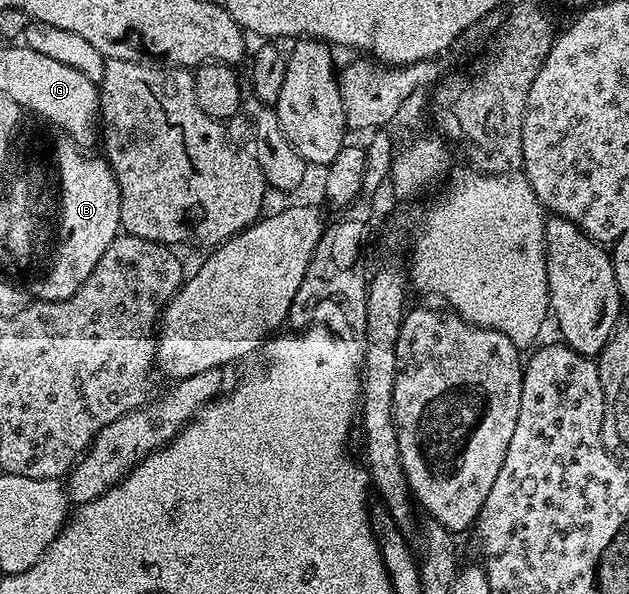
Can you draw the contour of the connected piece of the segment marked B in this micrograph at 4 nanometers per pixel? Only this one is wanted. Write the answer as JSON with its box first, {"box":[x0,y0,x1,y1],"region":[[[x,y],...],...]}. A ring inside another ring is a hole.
{"box":[36,137,121,301],"region":[[[68,137],[65,138],[65,147],[60,148],[60,166],[57,170],[60,175],[60,179],[58,178],[58,185],[61,189],[59,197],[63,200],[64,208],[63,247],[60,247],[61,259],[56,263],[56,269],[51,278],[42,287],[42,291],[40,291],[40,287],[36,287],[36,291],[40,293],[40,301],[69,299],[84,284],[86,277],[90,277],[90,273],[94,273],[94,265],[98,265],[98,261],[102,261],[102,253],[106,253],[106,249],[110,249],[110,241],[114,241],[116,236],[121,234],[120,190],[116,175],[108,166],[107,158],[95,159],[90,154],[92,153],[85,153],[77,147]]]}

